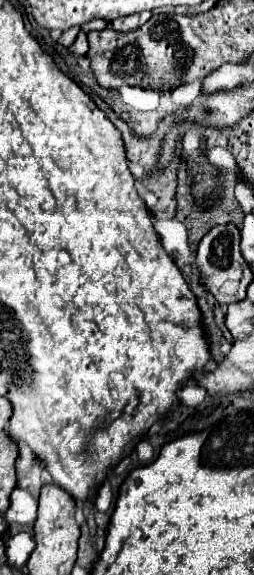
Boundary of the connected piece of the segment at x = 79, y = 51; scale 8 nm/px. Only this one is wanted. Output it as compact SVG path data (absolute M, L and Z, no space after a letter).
M80 32L80 34L78 34L78 38L76 38L76 42L74 42L68 50L70 50L70 54L74 54L74 56L86 56L86 52L88 52L86 34L84 34L84 32Z

